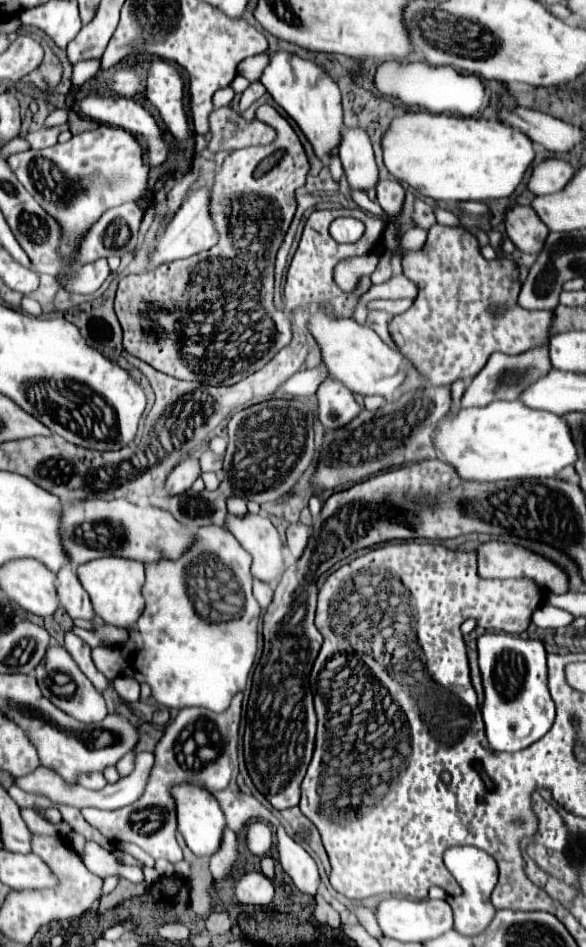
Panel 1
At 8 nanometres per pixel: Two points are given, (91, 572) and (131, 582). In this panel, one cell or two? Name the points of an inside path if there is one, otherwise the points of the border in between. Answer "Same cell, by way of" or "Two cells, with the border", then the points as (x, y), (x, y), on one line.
Same cell, by way of (125, 575)

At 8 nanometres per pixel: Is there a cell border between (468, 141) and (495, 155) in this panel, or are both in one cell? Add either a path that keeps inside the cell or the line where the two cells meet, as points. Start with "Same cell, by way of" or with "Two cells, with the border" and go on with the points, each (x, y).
Same cell, by way of (482, 147)

